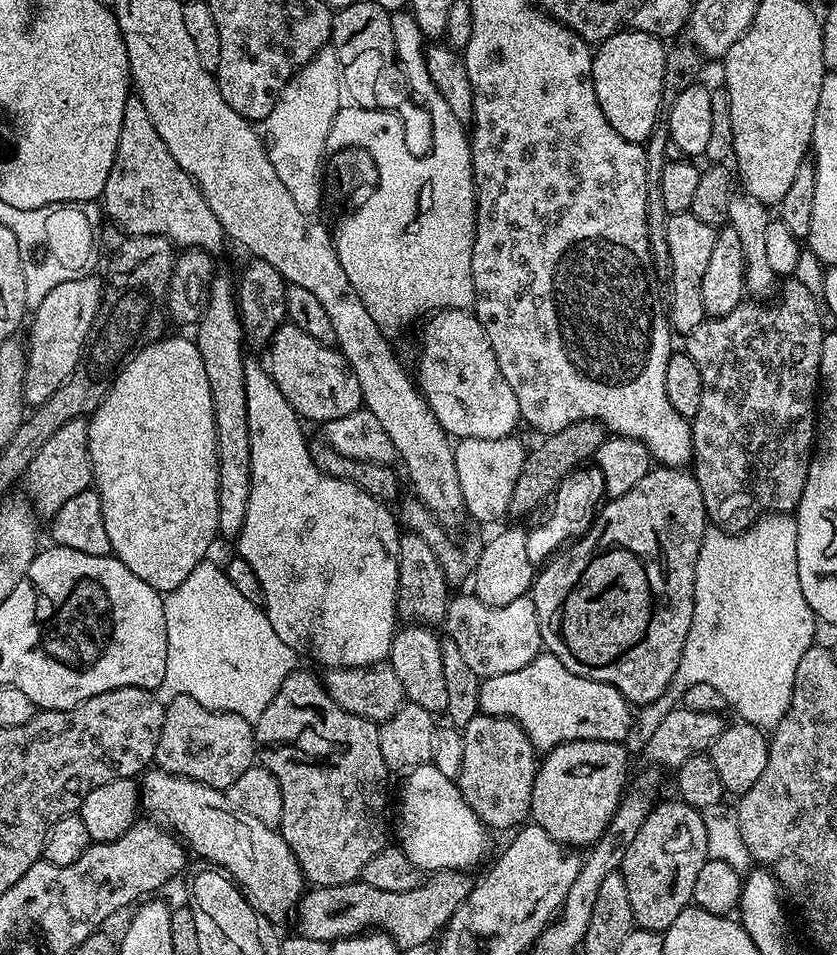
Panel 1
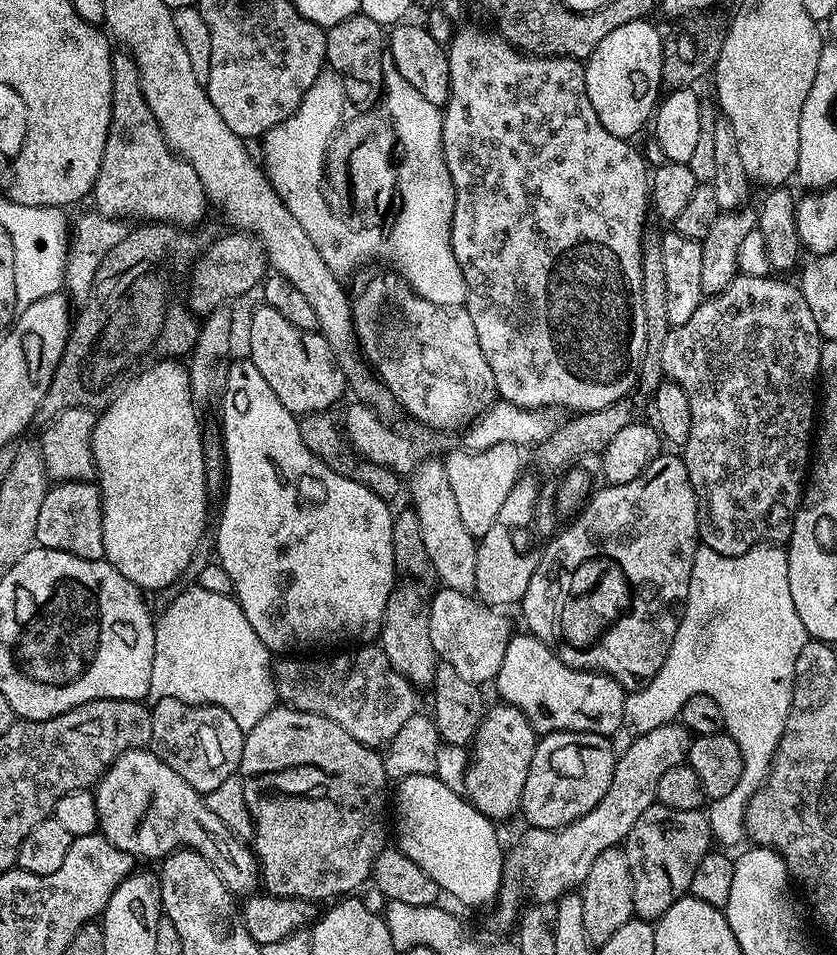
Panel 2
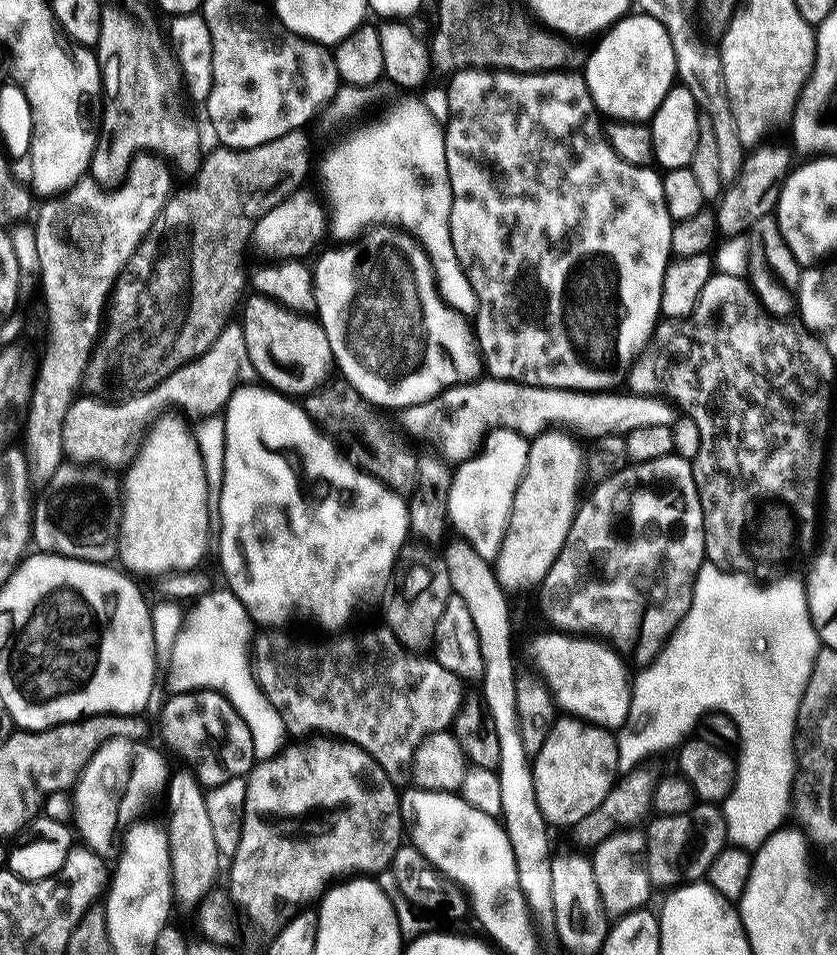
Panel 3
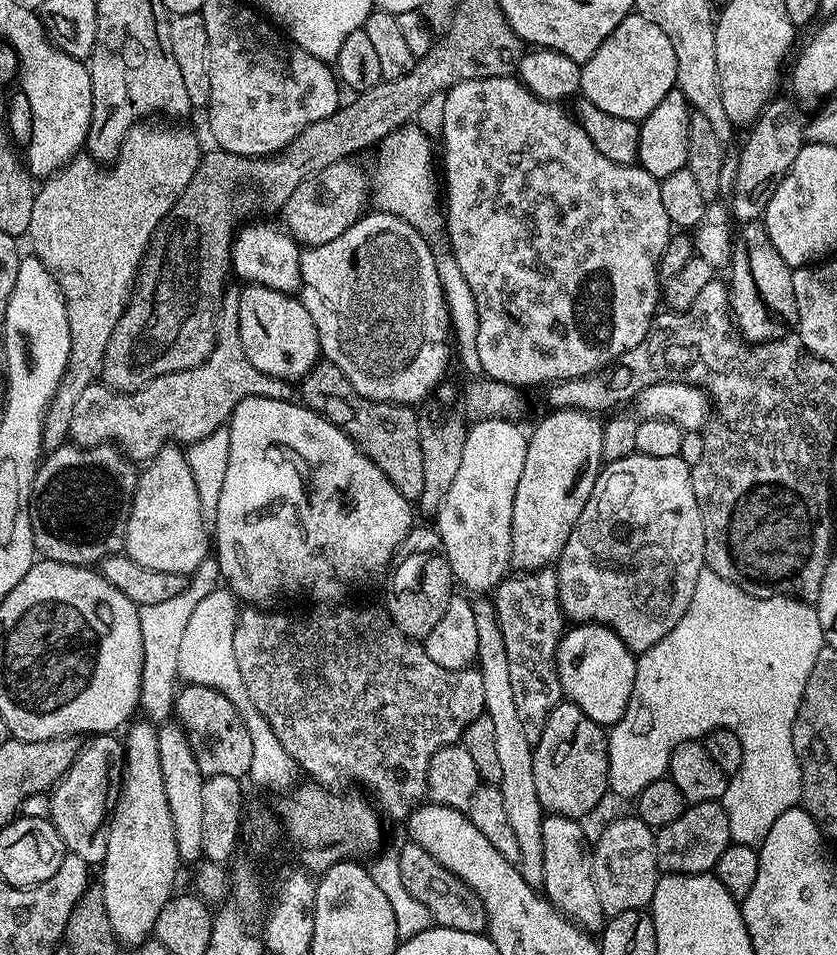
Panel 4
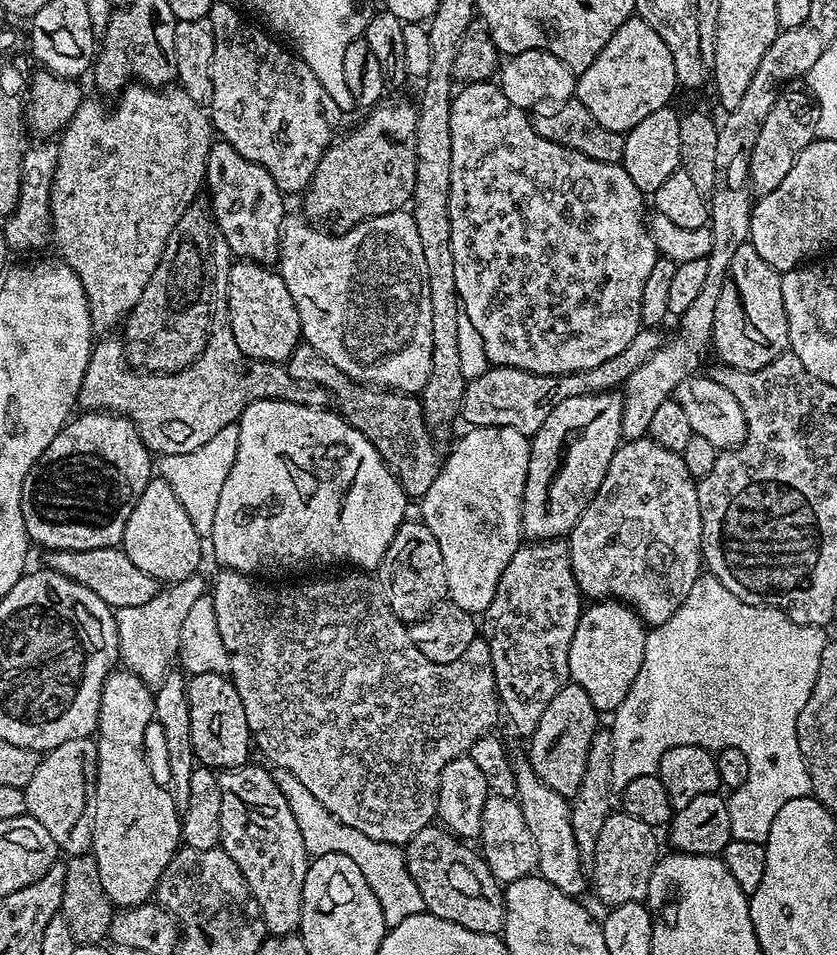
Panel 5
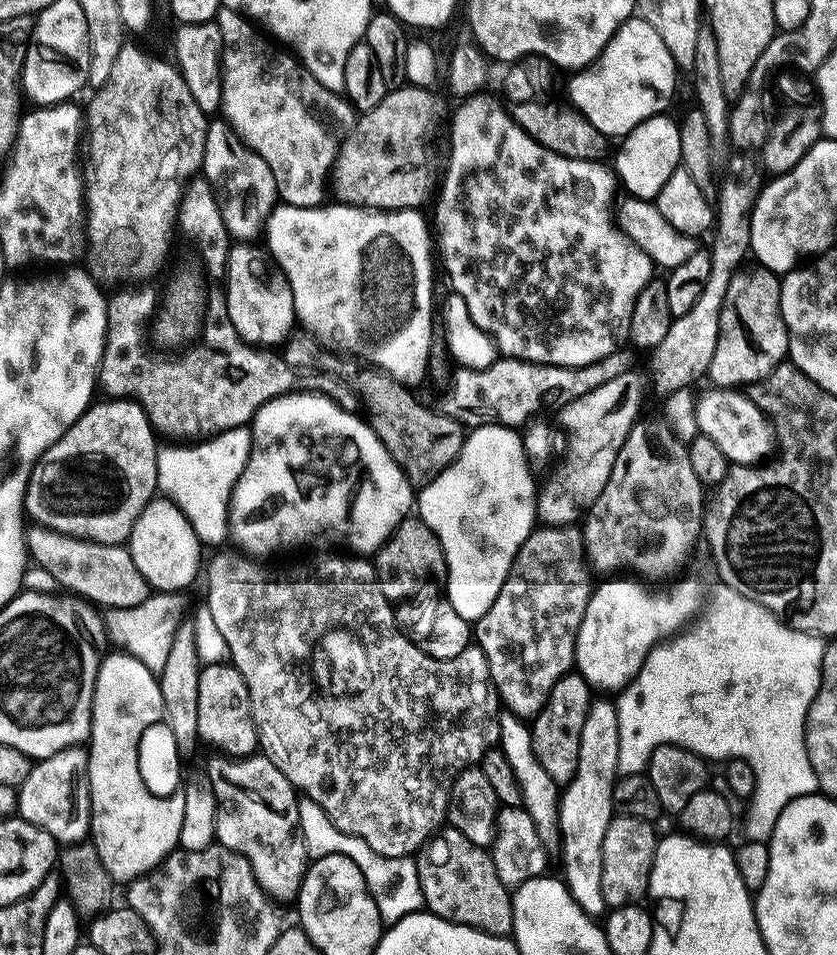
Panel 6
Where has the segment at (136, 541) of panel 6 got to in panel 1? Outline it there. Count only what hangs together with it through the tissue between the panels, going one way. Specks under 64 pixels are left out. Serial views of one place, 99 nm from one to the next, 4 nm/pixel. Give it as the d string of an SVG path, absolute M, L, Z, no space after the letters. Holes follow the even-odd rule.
M165 335L152 344L143 345L115 373L106 398L97 406L88 420L88 449L92 463L92 482L94 491L100 495L102 502L102 518L106 526L106 535L110 538L111 555L124 563L126 570L130 570L130 574L138 574L138 578L142 578L142 582L146 582L146 586L150 586L155 592L161 594L173 592L178 586L182 586L182 582L186 582L186 577L190 575L190 570L194 570L194 566L205 563L207 556L204 555L211 550L212 539L217 539L220 531L214 402L210 398L210 382L206 382L206 366L202 366L202 354L198 354L195 339L188 337L187 340L184 336Z

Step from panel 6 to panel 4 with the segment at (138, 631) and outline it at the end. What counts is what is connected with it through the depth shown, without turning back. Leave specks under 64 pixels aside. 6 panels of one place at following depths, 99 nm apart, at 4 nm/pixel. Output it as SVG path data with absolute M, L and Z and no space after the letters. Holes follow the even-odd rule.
M209 554L189 575L189 582L181 594L168 601L151 606L139 607L139 625L142 631L143 664L140 679L139 709L145 719L159 726L167 723L175 709L180 675L178 672L179 647L182 646L183 631L191 627L194 609L202 598L219 587L220 564L215 555Z

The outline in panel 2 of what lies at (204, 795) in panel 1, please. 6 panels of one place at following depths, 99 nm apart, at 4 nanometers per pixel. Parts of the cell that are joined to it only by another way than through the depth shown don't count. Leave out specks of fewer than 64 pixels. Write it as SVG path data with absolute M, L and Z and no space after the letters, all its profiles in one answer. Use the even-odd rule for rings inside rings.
M134 748L122 753L95 785L103 836L123 852L157 861L181 848L191 848L201 852L220 871L233 893L255 893L262 884L262 865L257 853L251 847L248 849L241 837L226 831L207 799L174 771L163 755L148 751L152 750Z

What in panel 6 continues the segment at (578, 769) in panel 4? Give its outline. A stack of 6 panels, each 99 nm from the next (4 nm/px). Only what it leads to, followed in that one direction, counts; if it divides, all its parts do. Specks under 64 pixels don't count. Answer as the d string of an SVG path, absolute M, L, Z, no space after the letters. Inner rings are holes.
M579 671L567 672L550 690L548 701L541 712L537 712L531 721L532 745L542 770L558 786L563 786L572 779L578 766L578 742L582 738L582 722L586 722L588 707L594 699L593 689L585 682Z

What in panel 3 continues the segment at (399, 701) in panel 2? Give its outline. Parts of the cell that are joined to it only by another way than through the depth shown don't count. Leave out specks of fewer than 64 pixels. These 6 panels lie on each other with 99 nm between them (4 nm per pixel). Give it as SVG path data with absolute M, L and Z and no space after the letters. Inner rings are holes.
M379 626L380 628L372 628L369 630L369 632L360 632L357 634L357 636L344 636L348 634L340 634L337 636L340 636L334 640L330 640L328 642L324 642L322 644L315 644L312 640L295 640L292 636L287 636L287 631L284 630L264 630L259 633L255 637L254 640L254 647L251 649L250 655L253 659L252 662L252 670L256 673L256 680L260 684L260 688L263 690L263 692L266 694L266 698L270 698L270 702L276 707L278 710L278 714L282 718L282 722L284 723L285 729L289 733L292 732L304 732L300 734L306 734L309 732L306 732L308 730L314 730L316 732L313 733L322 733L322 734L329 734L331 737L339 738L342 740L347 740L349 744L356 744L361 748L362 750L366 750L368 753L370 753L378 762L378 766L382 766L382 770L385 772L387 776L393 777L393 778L399 778L400 775L407 773L409 769L411 769L412 766L412 755L414 754L414 750L416 749L416 745L420 743L421 740L424 739L425 736L428 736L431 732L443 732L445 730L451 729L452 727L452 721L455 720L456 715L458 714L458 710L460 709L461 704L464 701L464 697L466 694L466 684L465 681L461 680L459 676L456 676L453 674L450 670L446 670L446 666L442 666L433 658L431 655L428 654L417 654L415 652L408 651L407 648L402 647L400 643L398 642L398 638L395 636L393 632L386 626Z

